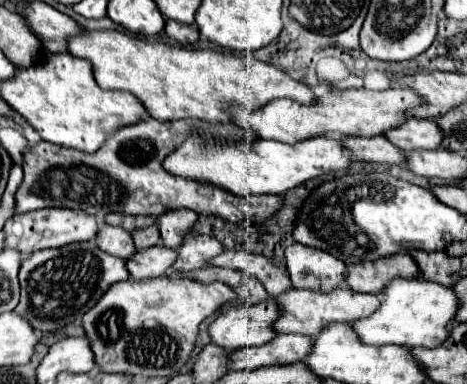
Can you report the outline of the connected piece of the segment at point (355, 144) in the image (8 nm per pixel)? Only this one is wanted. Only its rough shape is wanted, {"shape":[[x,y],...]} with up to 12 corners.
{"shape":[[384,136],[342,138],[356,160],[402,164],[404,152]]}

